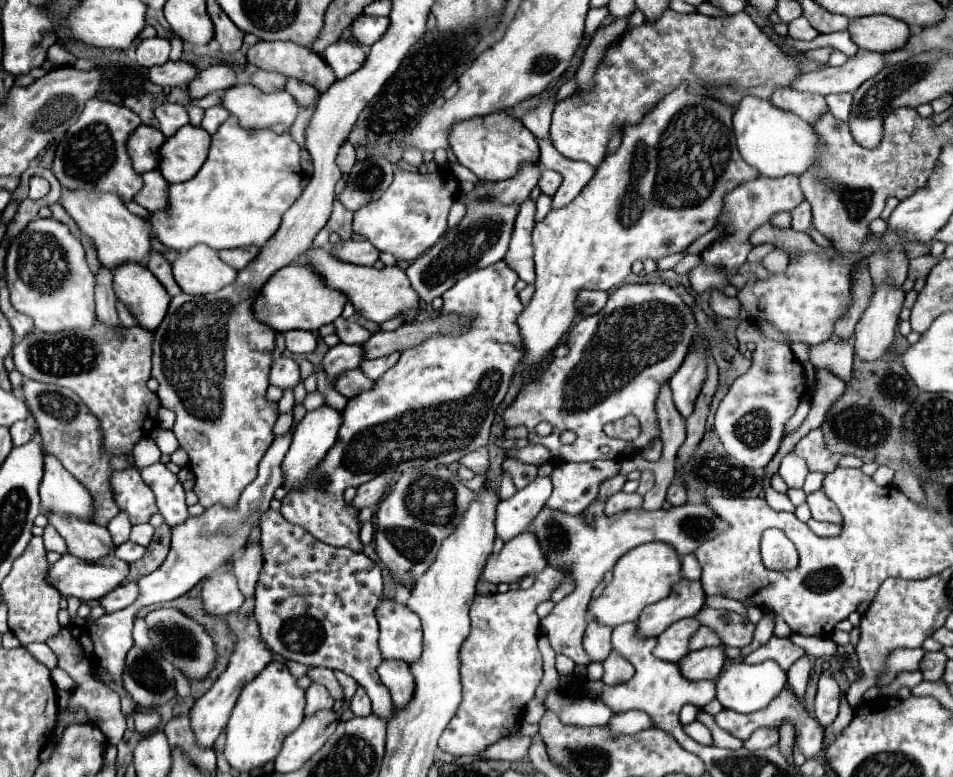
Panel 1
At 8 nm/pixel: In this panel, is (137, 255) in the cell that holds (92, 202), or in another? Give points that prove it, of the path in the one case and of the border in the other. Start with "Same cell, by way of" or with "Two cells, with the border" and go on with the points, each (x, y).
Same cell, by way of (103, 234)

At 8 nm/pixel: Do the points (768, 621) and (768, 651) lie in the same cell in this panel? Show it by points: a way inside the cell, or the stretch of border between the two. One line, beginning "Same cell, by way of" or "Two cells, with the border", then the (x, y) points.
Two cells, with the border (744, 662), (744, 659), (750, 653), (752, 653), (752, 651), (755, 651), (759, 646), (768, 643), (768, 641), (772, 638), (772, 635), (775, 635)

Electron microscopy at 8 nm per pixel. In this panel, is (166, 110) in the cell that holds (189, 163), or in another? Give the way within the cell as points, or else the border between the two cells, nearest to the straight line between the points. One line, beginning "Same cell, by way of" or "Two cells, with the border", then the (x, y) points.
Two cells, with the border (167, 138), (173, 137), (178, 132), (178, 129), (181, 129), (182, 127), (184, 127), (184, 125), (189, 124)

